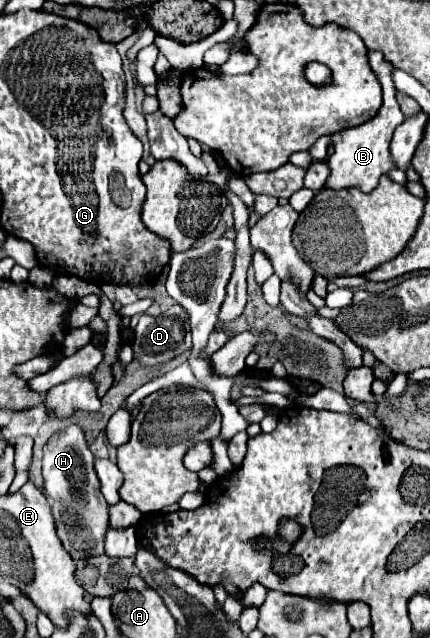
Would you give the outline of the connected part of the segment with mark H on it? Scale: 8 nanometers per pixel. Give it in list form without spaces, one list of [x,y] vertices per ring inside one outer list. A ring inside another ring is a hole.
[[[69,426],[49,438],[43,448],[45,496],[55,516],[57,534],[73,560],[87,560],[103,554],[105,532],[109,528],[109,506],[99,492],[99,478],[93,468],[93,454],[79,426]]]

